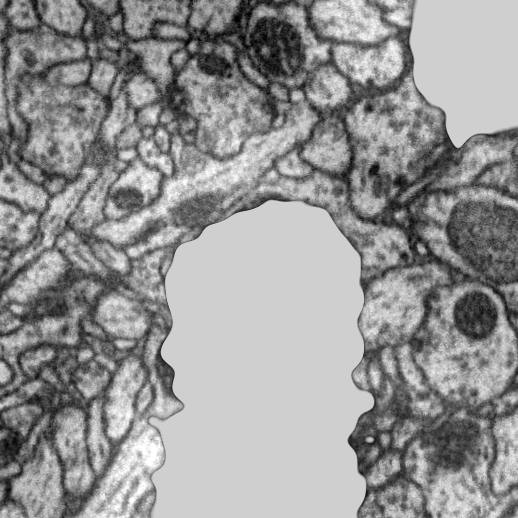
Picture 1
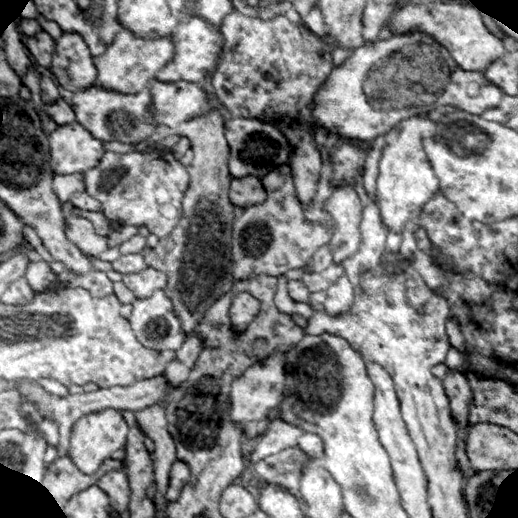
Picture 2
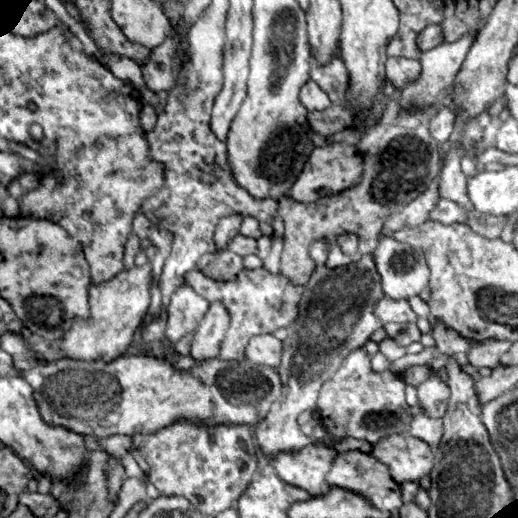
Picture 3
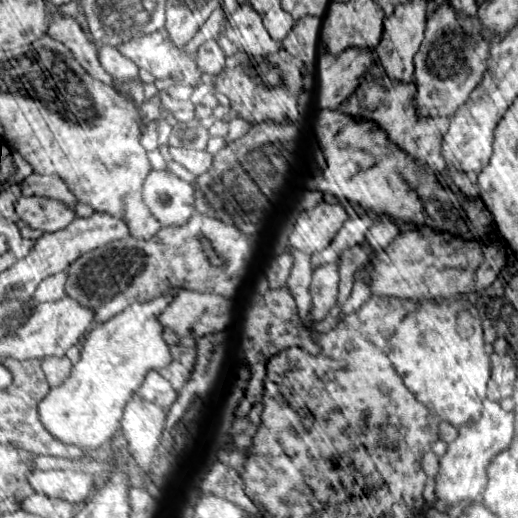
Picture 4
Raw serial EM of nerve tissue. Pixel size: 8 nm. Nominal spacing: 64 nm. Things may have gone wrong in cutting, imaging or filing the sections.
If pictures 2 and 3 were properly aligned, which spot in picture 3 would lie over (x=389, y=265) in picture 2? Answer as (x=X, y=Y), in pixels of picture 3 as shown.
(x=168, y=229)

